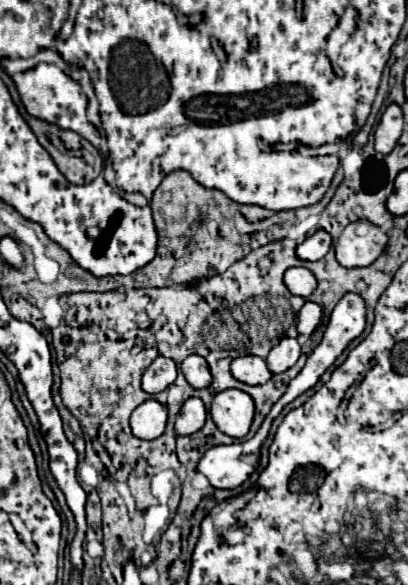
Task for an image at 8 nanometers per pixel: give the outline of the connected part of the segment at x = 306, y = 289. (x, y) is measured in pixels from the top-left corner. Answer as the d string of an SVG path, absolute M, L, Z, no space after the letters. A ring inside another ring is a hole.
M290 267L284 273L284 283L292 295L308 297L316 289L316 277L306 267Z

